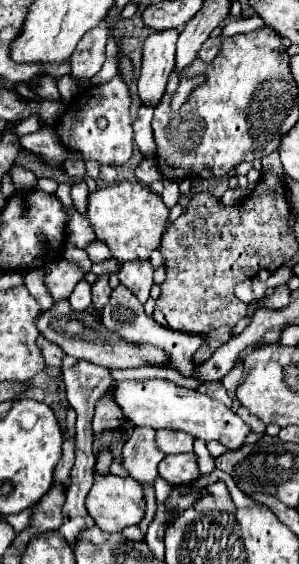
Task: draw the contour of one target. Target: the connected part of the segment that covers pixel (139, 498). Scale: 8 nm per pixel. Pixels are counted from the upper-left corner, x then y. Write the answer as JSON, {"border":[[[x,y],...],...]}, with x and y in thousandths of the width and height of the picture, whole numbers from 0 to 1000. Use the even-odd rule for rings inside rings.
{"border":[[[378,840],[324,844],[311,855],[311,865],[291,876],[291,904],[344,943],[405,943],[411,936],[465,929],[485,918],[478,865],[445,848],[398,848]]]}

